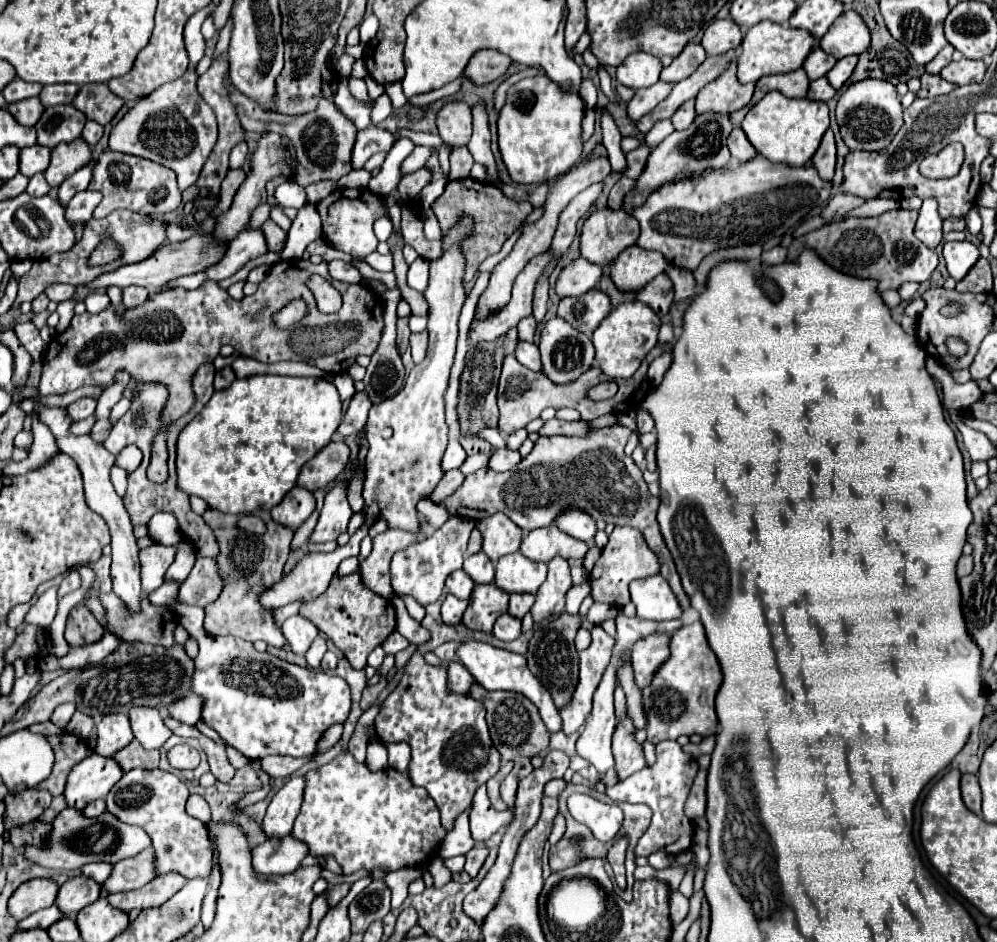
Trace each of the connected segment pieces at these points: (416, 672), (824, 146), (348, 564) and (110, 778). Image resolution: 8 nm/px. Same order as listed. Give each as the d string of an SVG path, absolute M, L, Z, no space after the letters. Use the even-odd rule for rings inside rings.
M419 650L411 654L411 658L405 664L405 672L401 682L395 686L395 690L387 696L387 700L381 706L379 716L375 718L375 732L379 736L391 738L389 742L407 742L413 750L413 758L409 764L409 774L413 784L423 786L429 796L435 800L437 808L441 810L441 822L445 830L453 828L455 818L469 808L473 802L475 790L485 784L491 776L497 774L501 768L501 756L497 748L491 744L489 728L485 722L485 708L479 700L473 700L471 696L463 696L457 692L451 692L447 688L447 666L431 666L423 660Z
M829 128L821 140L821 146L813 156L813 166L817 168L823 180L831 180L835 174L835 164L837 164L837 146L833 138L833 130Z
M351 557L343 560L338 567L339 576L345 576L353 572L358 571L359 569L359 560L357 557Z
M91 754L79 764L75 764L71 774L67 776L65 800L71 808L83 810L89 802L105 798L121 776L123 770L113 758Z

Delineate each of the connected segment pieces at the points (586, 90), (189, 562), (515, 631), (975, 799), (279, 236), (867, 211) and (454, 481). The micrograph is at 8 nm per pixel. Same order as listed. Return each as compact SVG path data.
M583 80L579 96L583 98L583 104L585 104L587 110L593 110L597 106L597 88L593 86L591 80Z
M179 542L177 548L179 548L177 558L175 558L175 562L169 566L167 576L165 576L165 582L175 582L177 586L181 586L181 582L187 580L191 568L193 568L193 564L195 564L195 556L197 556L197 554L195 554L193 548L189 548L189 546L183 544L183 542Z
M503 614L497 618L497 622L493 626L493 634L503 642L515 640L521 634L521 620L511 614Z
M963 774L961 778L961 794L963 794L963 802L965 806L981 816L981 790L979 790L979 782L975 774Z
M267 220L267 222L261 226L261 230L265 232L269 250L275 252L275 254L281 254L281 250L283 250L283 240L287 238L287 232L285 232L279 224L275 224L273 220Z
M875 198L875 200L867 200L863 206L855 208L849 212L849 216L879 216L887 210L895 210L899 208L897 200L885 200L885 198Z
M449 470L449 472L445 472L445 476L443 476L441 482L437 484L435 492L431 494L431 500L433 500L435 504L441 504L441 502L445 500L445 496L455 494L455 490L463 484L463 480L465 480L465 476L463 476L459 470Z

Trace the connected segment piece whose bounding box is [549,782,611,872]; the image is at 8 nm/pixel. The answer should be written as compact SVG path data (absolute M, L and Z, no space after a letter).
M567 784L565 790L559 794L559 812L567 818L567 830L563 834L563 838L551 846L549 850L549 866L551 872L561 872L565 868L571 868L575 864L579 864L585 858L605 858L607 850L611 846L611 842L599 842L593 832L579 824L567 810L567 798L573 792L585 792L591 794L595 798L599 798L599 794L593 788L587 786L577 786L577 784Z

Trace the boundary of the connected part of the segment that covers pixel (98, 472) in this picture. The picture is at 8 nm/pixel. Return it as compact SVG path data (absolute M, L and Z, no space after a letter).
M35 404L33 412L37 414L37 418L49 426L51 434L55 436L57 448L65 454L69 454L81 474L83 474L83 482L85 482L85 502L87 506L97 512L109 526L111 530L111 548L113 548L113 564L111 564L111 580L113 580L113 592L123 600L123 604L129 608L129 612L139 612L141 608L141 600L143 600L143 590L141 590L141 580L139 580L139 546L137 540L133 536L133 526L129 520L129 514L123 506L123 500L117 496L111 480L109 480L109 468L115 464L115 456L111 456L111 452L107 452L107 448L99 442L95 442L91 436L75 436L69 432L69 426L73 424L71 416L67 414L67 408L63 406L45 406L45 404Z

